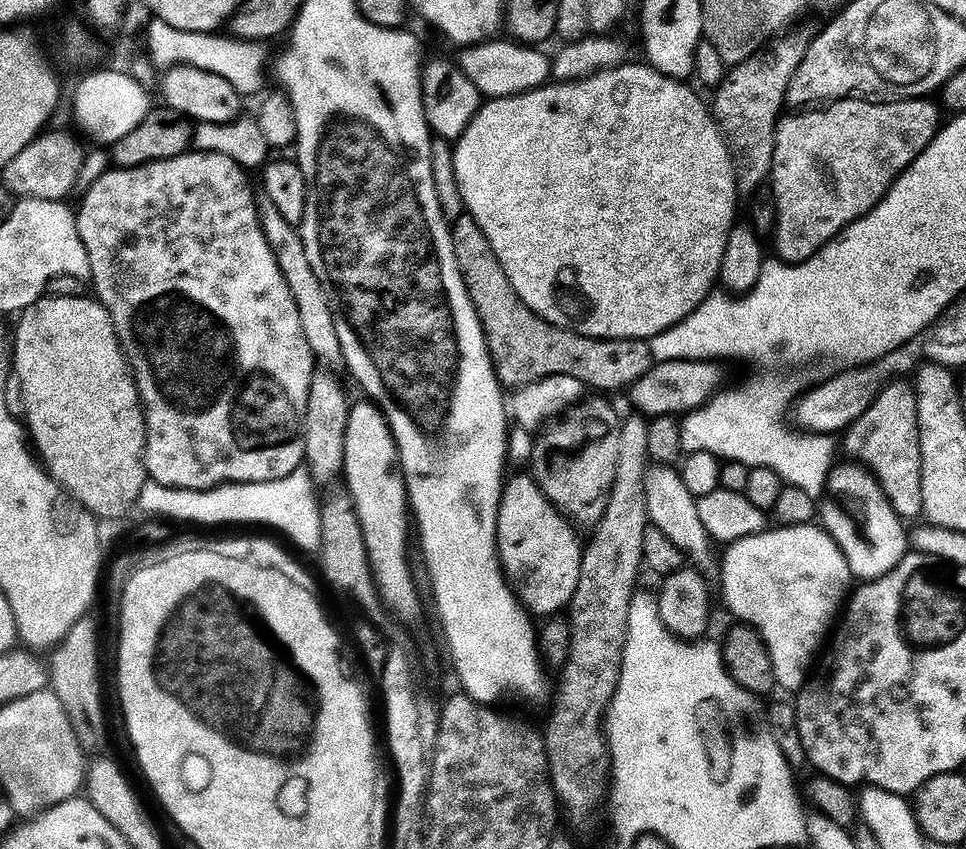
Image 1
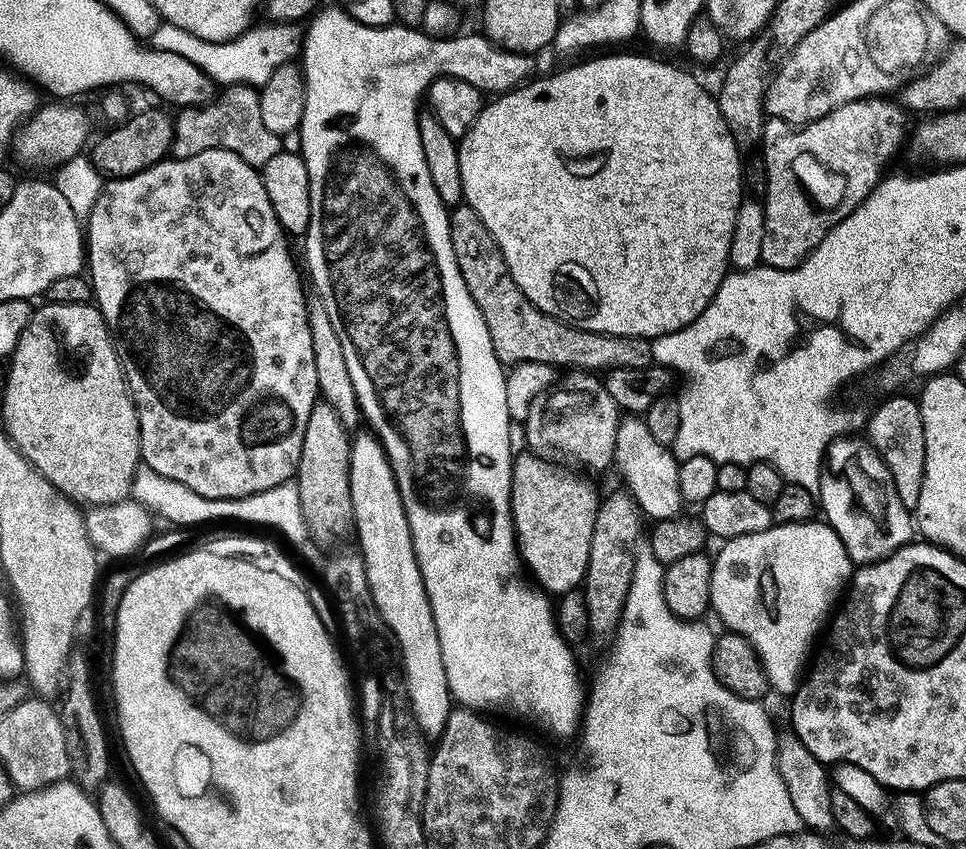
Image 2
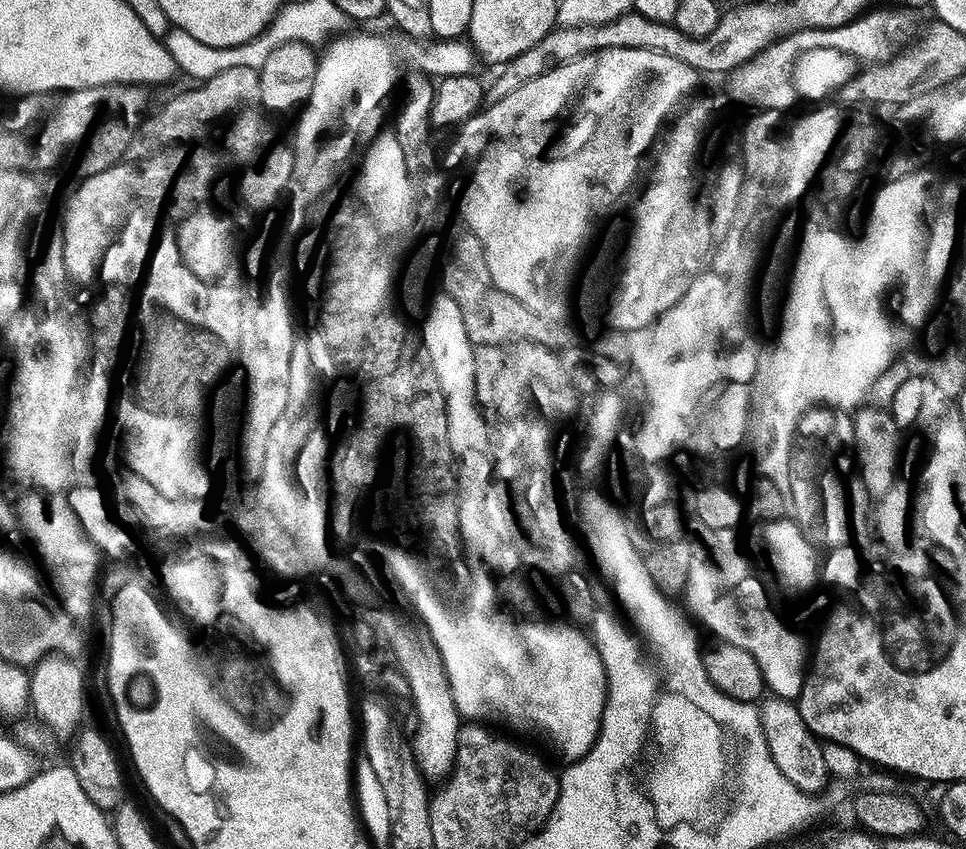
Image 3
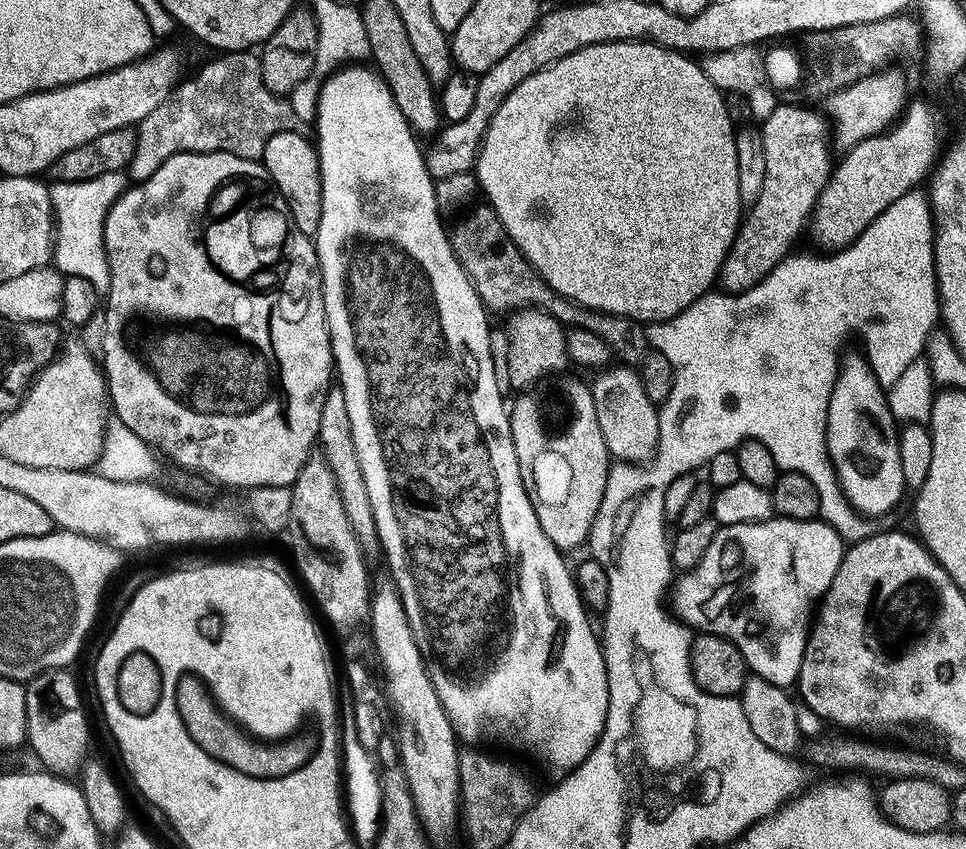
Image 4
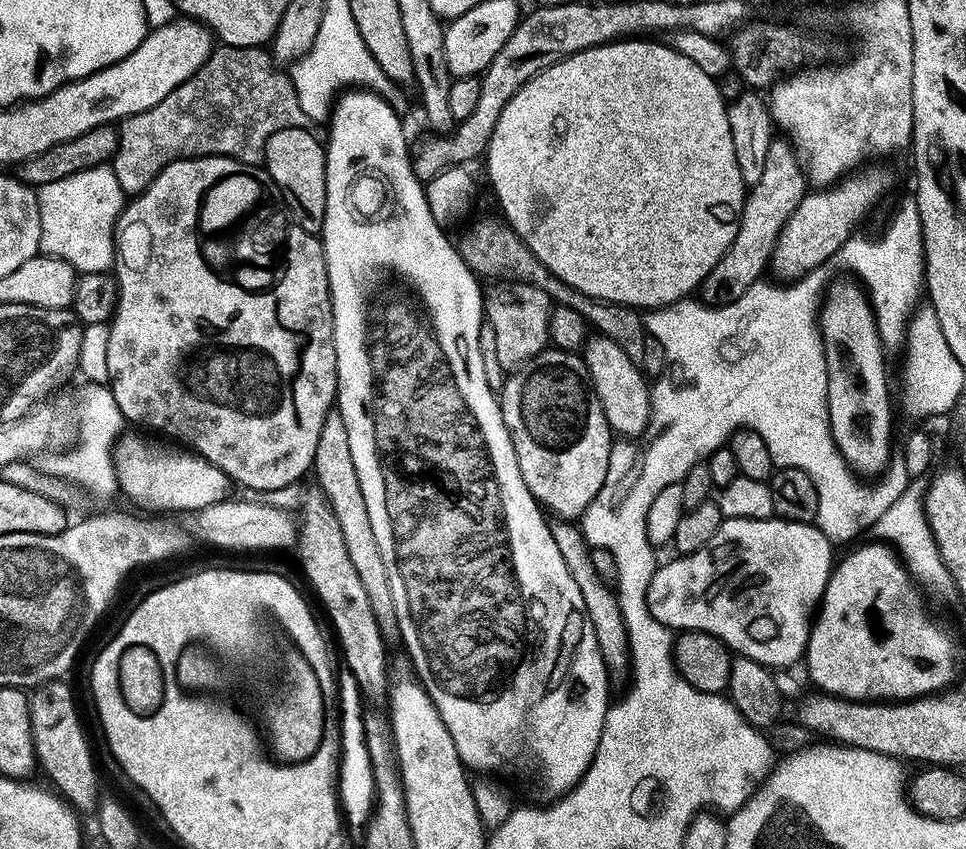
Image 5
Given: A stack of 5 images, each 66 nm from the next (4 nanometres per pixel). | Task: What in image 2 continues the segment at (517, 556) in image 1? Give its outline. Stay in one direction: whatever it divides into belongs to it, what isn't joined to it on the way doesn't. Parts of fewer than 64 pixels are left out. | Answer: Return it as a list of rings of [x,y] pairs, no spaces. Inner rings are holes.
[[[536,454],[517,455],[512,462],[512,526],[516,529],[516,547],[525,569],[532,571],[531,579],[545,593],[563,594],[579,589],[584,582],[590,558],[590,542],[594,534],[594,518],[598,495],[580,476],[547,464]]]

